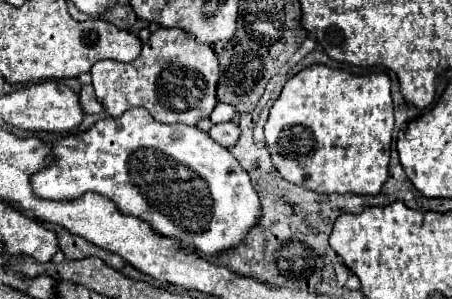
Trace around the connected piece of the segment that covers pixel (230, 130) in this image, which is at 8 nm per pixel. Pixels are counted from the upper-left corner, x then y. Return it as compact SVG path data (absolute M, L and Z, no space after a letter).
M224 122L224 124L214 124L208 132L218 144L232 148L234 142L238 142L240 136L240 126L236 122Z

